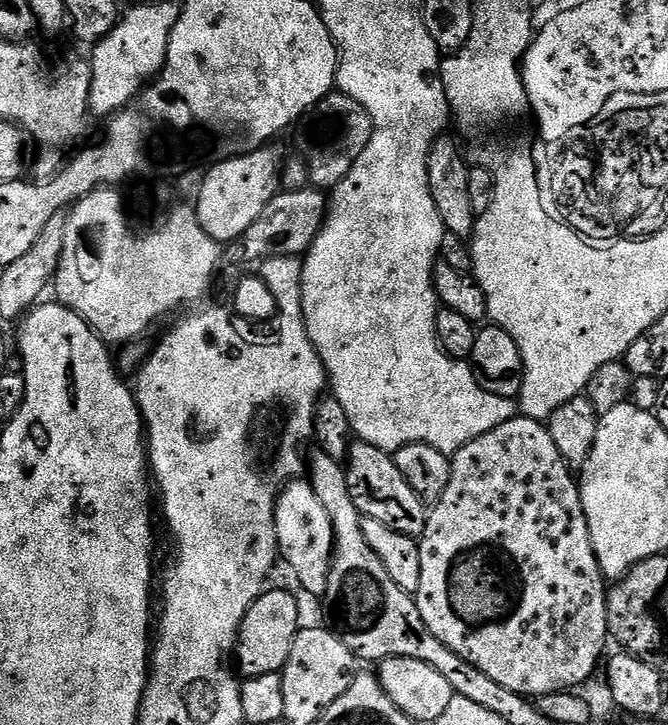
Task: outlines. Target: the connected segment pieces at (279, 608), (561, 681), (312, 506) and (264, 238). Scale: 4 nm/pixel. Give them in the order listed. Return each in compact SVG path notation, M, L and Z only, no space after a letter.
M280 588L274 589L273 592L272 589L266 590L250 606L250 610L244 616L240 632L236 635L234 664L239 675L247 678L258 674L283 672L286 658L290 658L290 646L294 646L294 638L301 627L299 602Z
M518 414L510 422L502 422L502 426L494 426L494 430L490 430L490 434L482 434L482 438L474 438L470 442L466 442L466 446L462 446L462 450L458 450L451 457L452 469L450 470L450 482L446 482L446 490L442 494L440 500L435 501L431 505L428 513L428 521L426 522L426 530L424 535L419 537L420 553L422 554L422 579L418 581L418 590L414 594L414 599L418 610L422 614L422 622L426 622L426 626L430 630L430 634L434 634L434 638L438 638L438 642L442 642L454 654L458 654L466 662L470 662L478 670L482 670L482 674L494 678L494 682L499 682L501 686L506 686L506 690L514 690L520 696L535 698L545 696L551 692L566 692L576 690L579 684L584 684L596 672L596 667L601 667L602 657L605 655L604 643L609 643L608 634L608 593L606 591L606 577L598 566L598 558L596 551L592 545L590 538L590 530L586 522L586 514L582 506L582 498L580 497L580 486L577 477L574 475L573 469L569 468L567 462L562 458L562 454L558 452L558 446L554 444L554 438L550 438L550 430L547 423L539 420L531 420L529 416Z
M307 479L291 480L280 489L276 498L276 547L279 555L292 567L296 580L316 598L323 597L330 582L332 554L336 546L334 526L330 522L330 514L326 514L326 506L314 494Z
M309 186L297 192L277 191L272 200L258 214L258 222L250 226L235 245L236 252L248 260L259 261L269 256L303 257L318 238L320 227L328 215L329 197L321 189Z

